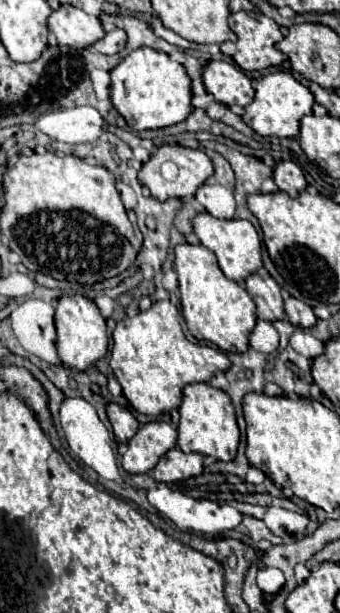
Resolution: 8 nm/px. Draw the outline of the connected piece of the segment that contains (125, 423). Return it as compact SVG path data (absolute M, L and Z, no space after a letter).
M109 403L107 417L113 425L113 435L117 443L127 443L139 429L139 421L133 417L133 413L125 407L119 407L117 403Z

